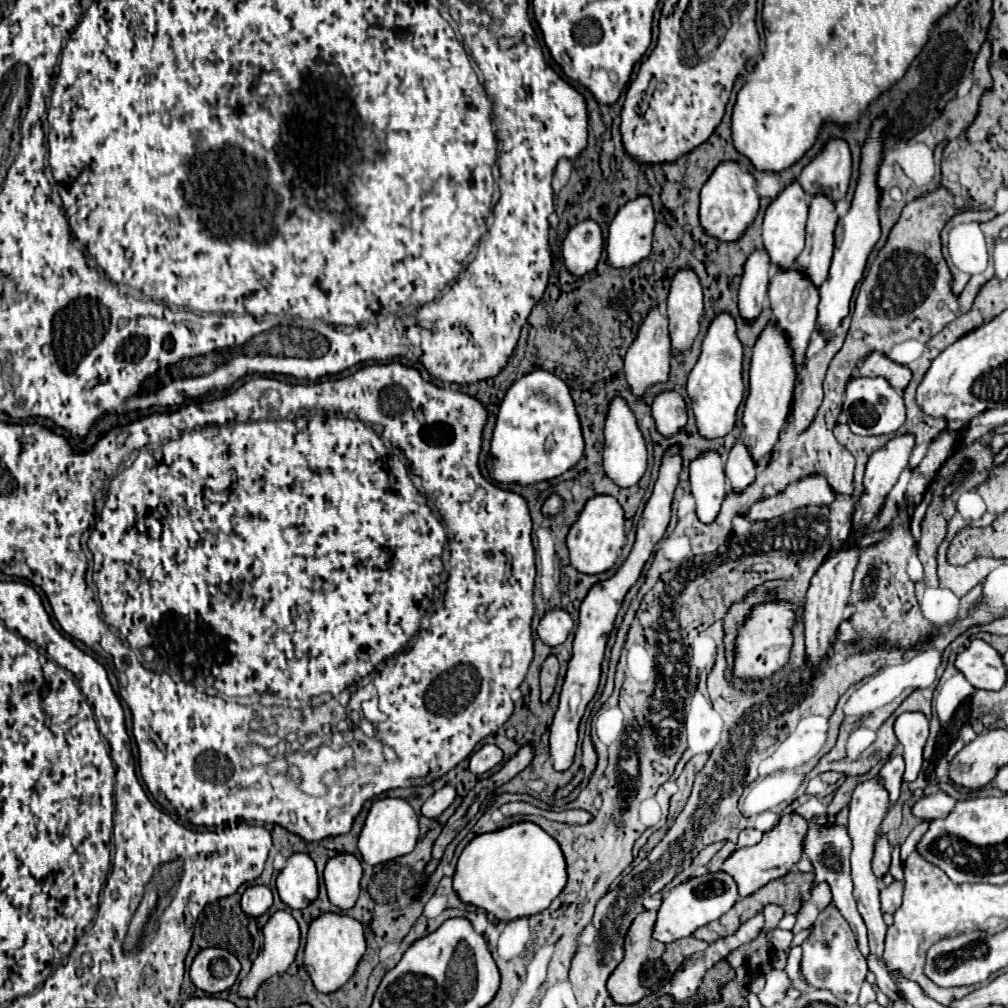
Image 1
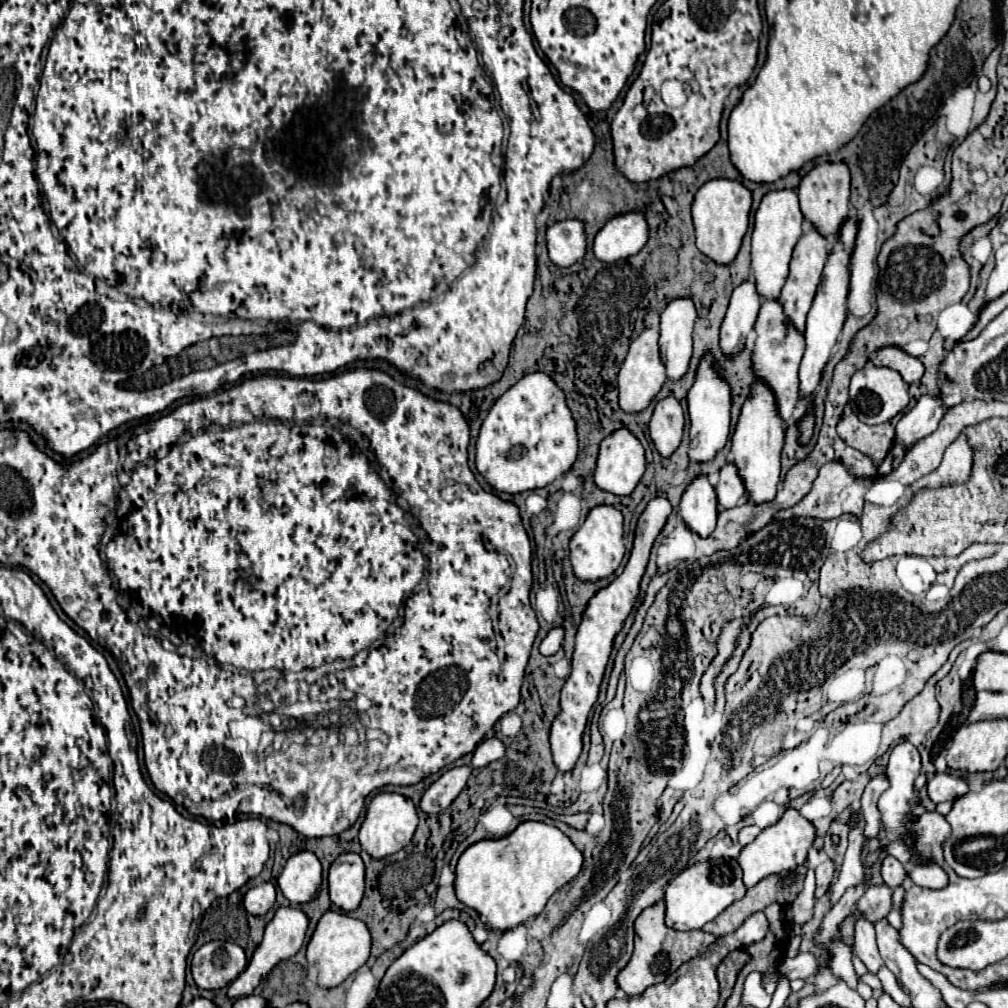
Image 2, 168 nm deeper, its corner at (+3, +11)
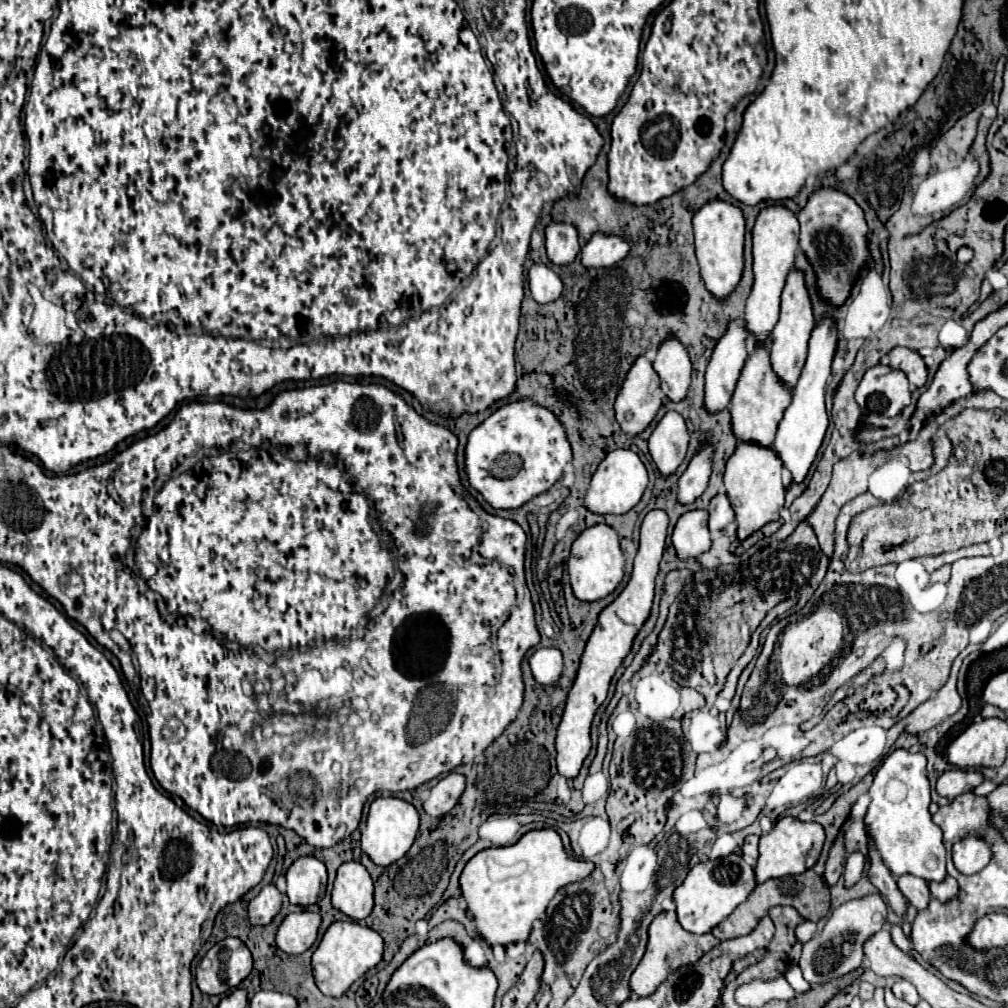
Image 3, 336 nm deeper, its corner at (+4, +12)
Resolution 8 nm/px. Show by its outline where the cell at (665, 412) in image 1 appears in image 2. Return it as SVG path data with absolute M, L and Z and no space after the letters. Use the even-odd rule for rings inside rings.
M667 396L655 404L653 418L649 422L649 436L655 442L655 448L669 456L681 442L683 434L683 410L675 396Z

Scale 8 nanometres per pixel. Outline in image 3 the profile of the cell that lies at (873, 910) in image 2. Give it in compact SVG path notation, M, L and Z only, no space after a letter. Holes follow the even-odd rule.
M868 895L864 899L852 899L836 907L822 929L812 941L804 943L804 951L800 957L800 969L804 979L810 985L828 983L830 979L838 979L850 971L856 971L864 961L864 943L884 927L886 923L886 903L880 895Z

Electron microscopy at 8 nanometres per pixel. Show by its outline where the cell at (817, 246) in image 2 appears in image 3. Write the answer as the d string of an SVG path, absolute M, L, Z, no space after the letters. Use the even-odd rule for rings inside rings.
M792 269L788 279L786 279L786 287L782 291L780 321L772 331L772 343L770 343L772 371L788 389L794 389L796 379L800 377L800 371L804 367L812 327L814 327L814 315L812 315L812 303L810 303L808 291L804 287L804 275L800 271L796 271L796 269Z

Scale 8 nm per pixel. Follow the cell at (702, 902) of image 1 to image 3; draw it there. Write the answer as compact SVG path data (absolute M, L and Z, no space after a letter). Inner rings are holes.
M728 855L716 861L704 861L690 869L684 883L674 891L674 903L678 907L678 921L690 933L710 933L720 925L756 887L756 877L752 865L748 865L740 855Z

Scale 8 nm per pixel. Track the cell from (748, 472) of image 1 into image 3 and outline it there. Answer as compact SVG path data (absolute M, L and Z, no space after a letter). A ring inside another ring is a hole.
M718 493L712 501L710 501L710 507L708 507L708 527L712 533L716 531L726 531L732 523L734 523L734 511L730 507L730 501L724 493Z

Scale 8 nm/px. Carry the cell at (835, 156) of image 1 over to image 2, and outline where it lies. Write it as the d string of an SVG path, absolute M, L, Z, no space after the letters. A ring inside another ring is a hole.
M821 162L801 178L801 184L797 188L801 212L811 222L811 226L817 228L823 236L835 236L843 220L847 218L849 182L851 182L851 174L845 162Z

